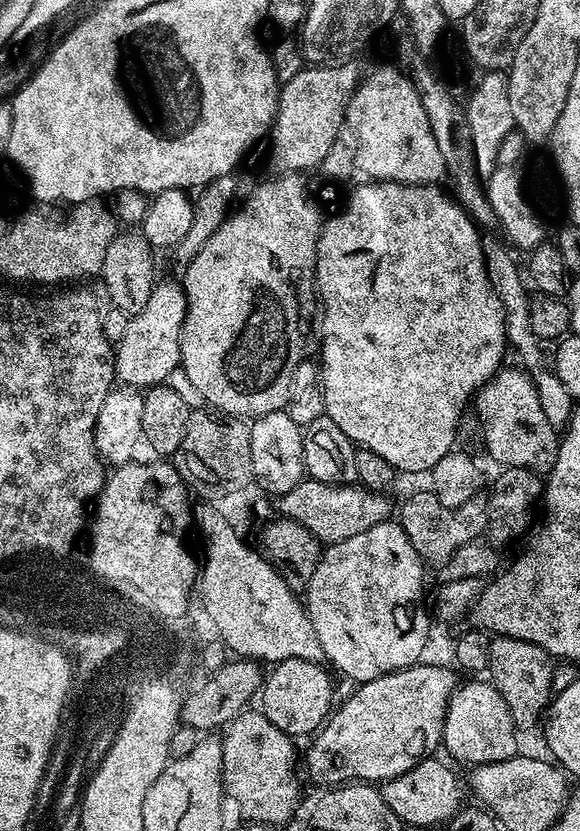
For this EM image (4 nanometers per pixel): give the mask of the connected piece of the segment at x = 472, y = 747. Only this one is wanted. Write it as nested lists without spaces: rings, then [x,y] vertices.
[[[468,678],[459,685],[448,700],[444,715],[443,751],[448,751],[460,764],[475,766],[505,760],[517,755],[518,729],[512,721],[510,709],[498,690],[484,678]]]

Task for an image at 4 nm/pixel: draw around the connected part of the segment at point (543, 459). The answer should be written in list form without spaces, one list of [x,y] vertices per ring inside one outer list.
[[[516,366],[508,367],[501,367],[474,397],[474,408],[476,404],[480,424],[484,427],[484,448],[500,466],[525,468],[537,474],[546,474],[558,458],[560,436],[557,429],[547,421],[536,384],[528,373]]]

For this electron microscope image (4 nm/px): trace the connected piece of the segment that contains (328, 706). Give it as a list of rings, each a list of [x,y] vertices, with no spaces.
[[[302,658],[279,661],[273,668],[276,669],[265,675],[258,693],[259,711],[263,712],[266,718],[270,718],[270,722],[274,722],[274,726],[278,726],[278,730],[282,730],[287,736],[311,737],[319,732],[334,708],[329,669],[323,663],[306,662]]]

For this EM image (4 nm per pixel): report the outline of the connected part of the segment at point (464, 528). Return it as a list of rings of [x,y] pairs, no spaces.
[[[428,490],[416,492],[404,505],[398,508],[398,523],[406,530],[406,538],[414,546],[425,565],[441,566],[452,557],[458,546],[466,546],[466,542],[481,539],[488,527],[488,497],[481,494],[470,498],[470,502],[462,502],[462,506],[442,506],[438,498]]]

